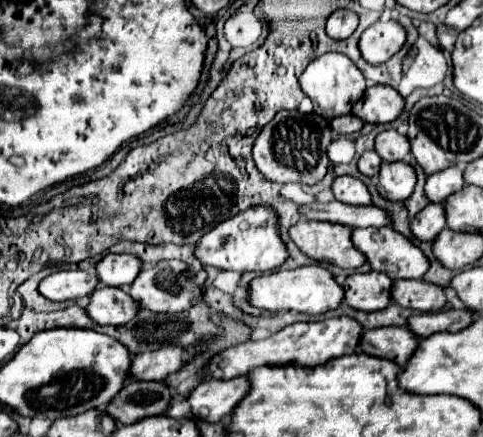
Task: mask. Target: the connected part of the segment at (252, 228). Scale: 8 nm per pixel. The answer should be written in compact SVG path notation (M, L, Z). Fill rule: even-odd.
M255 205L255 207L249 207L247 211L241 211L235 217L219 223L215 229L211 229L197 243L195 257L203 265L213 265L213 267L227 269L227 271L263 273L263 271L271 271L271 269L281 267L287 261L289 251L279 235L277 211L267 205Z

